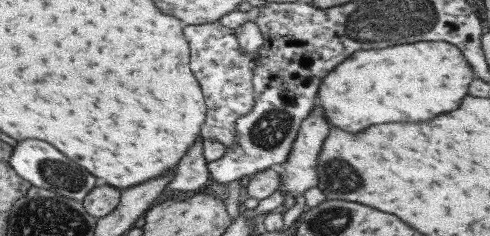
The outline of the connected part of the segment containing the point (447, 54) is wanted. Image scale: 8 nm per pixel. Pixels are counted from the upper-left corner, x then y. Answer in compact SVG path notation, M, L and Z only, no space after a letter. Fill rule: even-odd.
M415 41L382 49L352 52L321 79L316 102L322 106L330 125L340 127L348 133L358 133L364 127L376 123L426 121L428 117L452 111L467 94L473 78L471 67L455 45L446 41Z

